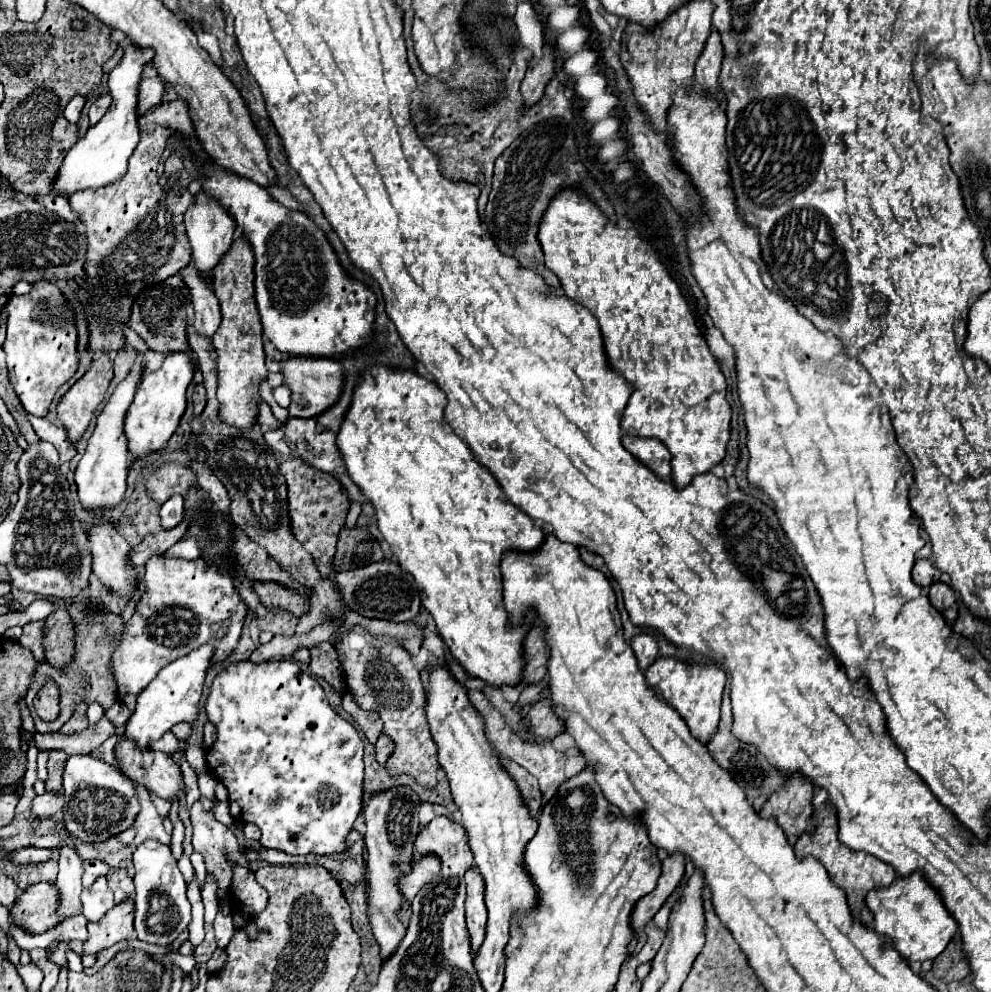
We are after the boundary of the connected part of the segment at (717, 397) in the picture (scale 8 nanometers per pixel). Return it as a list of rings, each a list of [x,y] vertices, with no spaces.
[[[565,189],[551,201],[539,225],[539,243],[545,253],[545,265],[559,277],[565,295],[589,309],[599,321],[609,365],[633,385],[631,399],[621,417],[621,429],[627,435],[649,435],[665,443],[671,451],[671,479],[679,489],[695,475],[719,465],[731,439],[731,407],[725,399],[725,377],[697,329],[685,297],[657,259],[653,247],[645,243],[637,231],[619,229],[609,223],[583,193],[573,189]]]

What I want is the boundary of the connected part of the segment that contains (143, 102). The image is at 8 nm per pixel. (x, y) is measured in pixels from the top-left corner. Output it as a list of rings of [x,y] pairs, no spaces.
[[[159,77],[143,79],[139,87],[139,103],[137,103],[137,115],[145,115],[155,103],[161,101],[161,95],[165,91],[165,83]]]

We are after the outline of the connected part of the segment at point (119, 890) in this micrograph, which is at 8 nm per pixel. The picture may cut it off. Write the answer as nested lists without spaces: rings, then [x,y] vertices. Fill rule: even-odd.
[[[109,869],[107,881],[111,891],[115,893],[115,903],[123,903],[123,899],[133,897],[133,879],[125,869]]]

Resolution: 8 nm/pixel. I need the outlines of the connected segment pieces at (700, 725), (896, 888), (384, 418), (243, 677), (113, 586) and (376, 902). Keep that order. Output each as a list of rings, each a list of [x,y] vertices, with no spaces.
[[[659,657],[645,671],[645,679],[653,687],[653,691],[657,695],[661,695],[687,721],[693,737],[697,737],[697,739],[707,743],[707,739],[711,739],[711,735],[715,735],[715,731],[719,727],[719,715],[721,715],[719,713],[721,711],[721,695],[723,695],[723,687],[725,687],[725,679],[727,679],[725,673],[719,667],[715,667],[715,665],[691,665],[691,667],[687,667],[685,663],[681,663],[681,661],[673,659],[673,657]]]
[[[913,873],[911,879],[895,879],[887,889],[867,893],[865,901],[867,901],[869,911],[873,913],[873,929],[875,929],[875,933],[879,933],[883,937],[889,937],[891,947],[909,963],[923,963],[925,959],[939,957],[941,951],[947,947],[947,943],[957,933],[957,923],[949,915],[949,911],[945,909],[939,893],[931,885],[927,885],[927,881],[923,881],[923,877],[919,873]]]
[[[375,365],[371,369],[365,369],[359,373],[355,389],[353,389],[353,401],[343,417],[339,435],[337,435],[337,447],[339,453],[343,457],[343,463],[349,471],[349,477],[353,479],[353,483],[361,489],[361,493],[373,503],[375,507],[375,515],[377,515],[377,525],[381,535],[385,537],[385,541],[389,543],[393,555],[399,559],[399,565],[403,571],[407,571],[409,575],[413,575],[417,587],[419,587],[419,595],[421,601],[425,605],[425,609],[431,613],[439,635],[443,637],[443,641],[447,643],[447,647],[451,649],[453,657],[463,665],[463,669],[473,675],[483,679],[485,683],[491,685],[517,685],[521,679],[521,643],[523,643],[523,627],[509,631],[507,629],[507,611],[503,607],[503,585],[501,585],[501,571],[499,571],[499,563],[501,563],[501,555],[503,551],[509,549],[517,549],[517,551],[533,551],[535,547],[541,545],[545,533],[533,525],[531,517],[525,515],[523,511],[519,511],[519,507],[515,507],[509,499],[505,499],[503,489],[499,487],[497,479],[487,471],[487,467],[483,467],[477,457],[473,455],[473,451],[467,447],[467,443],[463,443],[453,427],[445,421],[443,415],[443,407],[447,405],[447,399],[443,395],[443,391],[429,379],[421,377],[415,369],[393,369],[387,365]]]
[[[241,661],[237,665],[229,665],[225,671],[221,671],[211,687],[211,693],[207,697],[207,715],[209,721],[217,725],[217,741],[207,753],[207,763],[209,771],[217,775],[217,779],[227,787],[229,791],[229,805],[231,805],[231,815],[243,823],[255,823],[263,835],[261,835],[261,845],[269,849],[279,849],[289,855],[331,855],[331,853],[343,853],[347,849],[347,835],[353,829],[353,823],[361,815],[361,799],[359,799],[359,789],[363,789],[363,741],[357,733],[357,729],[343,719],[339,713],[335,713],[327,701],[327,695],[323,687],[309,675],[305,673],[297,663],[293,661],[267,661],[267,663],[251,663],[251,661]]]
[[[101,523],[101,525],[93,527],[89,533],[89,541],[91,541],[91,553],[93,553],[93,573],[99,577],[99,581],[107,589],[111,589],[111,593],[115,593],[117,597],[127,597],[129,601],[139,601],[143,595],[143,579],[139,577],[141,569],[129,561],[131,545],[109,523]]]
[[[397,785],[385,791],[369,793],[363,807],[365,817],[365,847],[367,847],[367,881],[369,881],[369,921],[375,933],[375,939],[381,947],[381,957],[387,959],[399,941],[405,935],[405,927],[397,919],[397,909],[403,903],[403,897],[397,889],[399,871],[393,869],[393,861],[407,865],[413,857],[413,843],[419,833],[419,795],[409,785]]]

